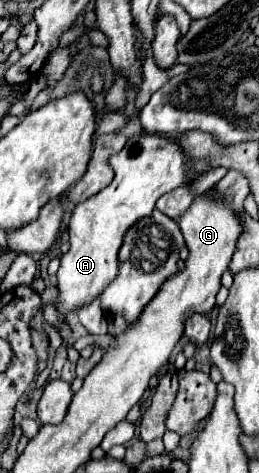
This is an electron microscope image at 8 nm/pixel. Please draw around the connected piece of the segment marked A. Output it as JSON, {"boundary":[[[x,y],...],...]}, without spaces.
{"boundary":[[[132,135],[126,141],[124,149],[112,155],[108,163],[114,171],[114,181],[98,195],[86,199],[84,203],[78,203],[70,215],[70,223],[68,223],[70,251],[62,255],[60,269],[58,269],[58,291],[60,291],[62,311],[76,311],[78,307],[90,303],[94,297],[100,295],[100,289],[104,289],[118,273],[118,249],[128,227],[134,225],[138,219],[148,217],[162,195],[182,187],[194,175],[194,163],[186,155],[186,151],[180,147],[176,139],[164,137],[164,135]]]}

